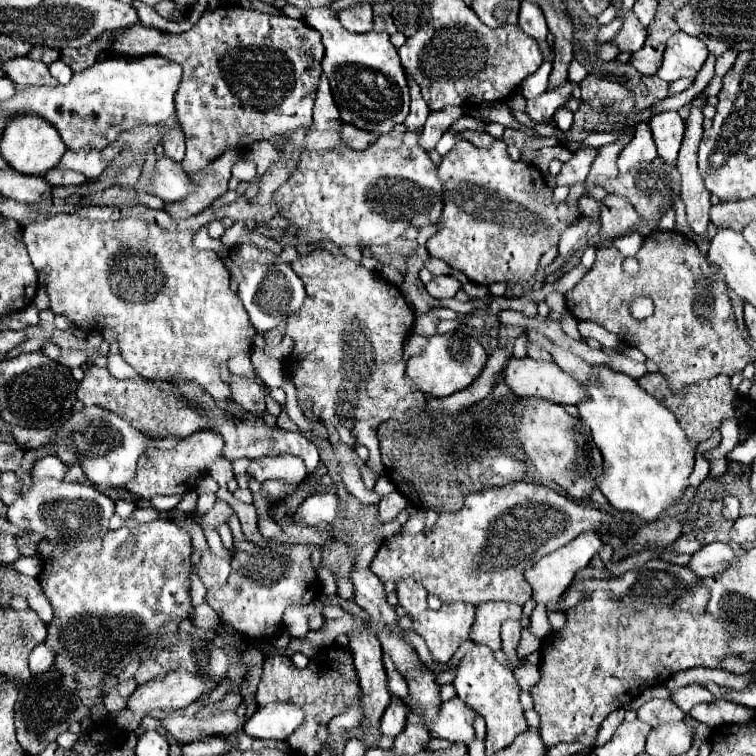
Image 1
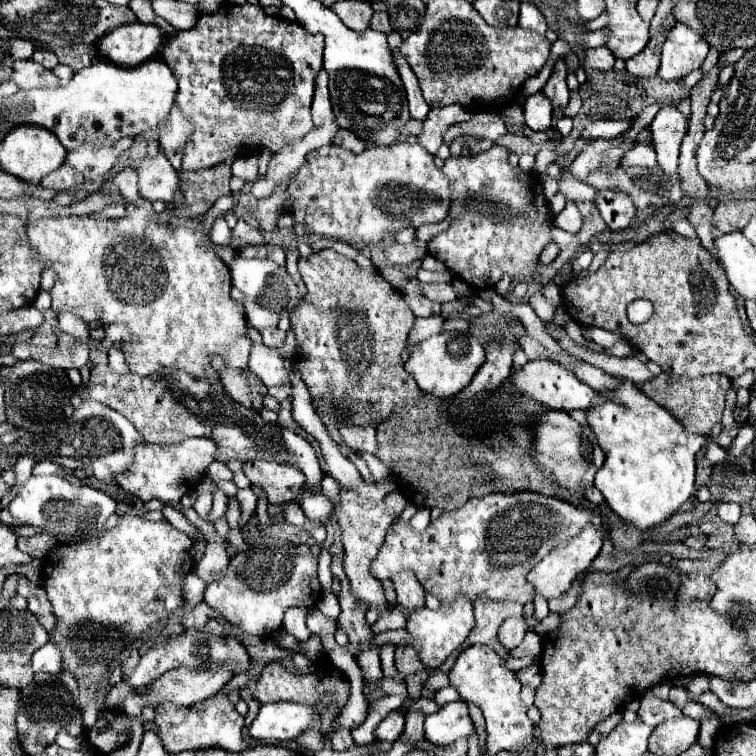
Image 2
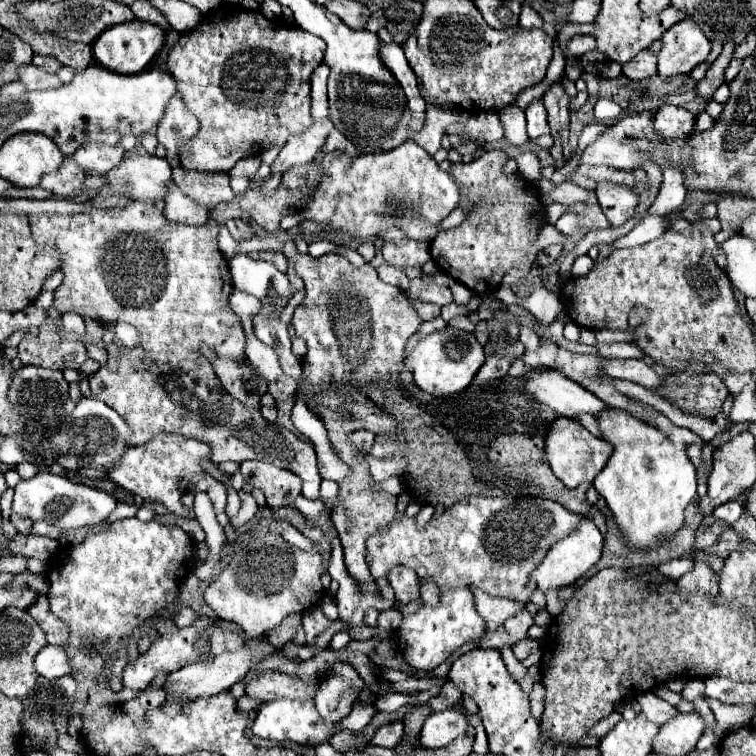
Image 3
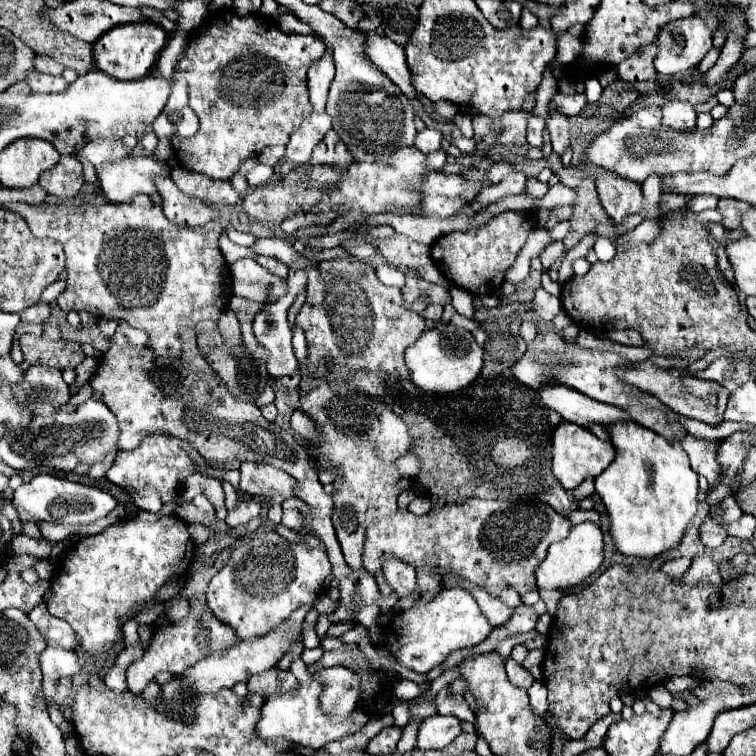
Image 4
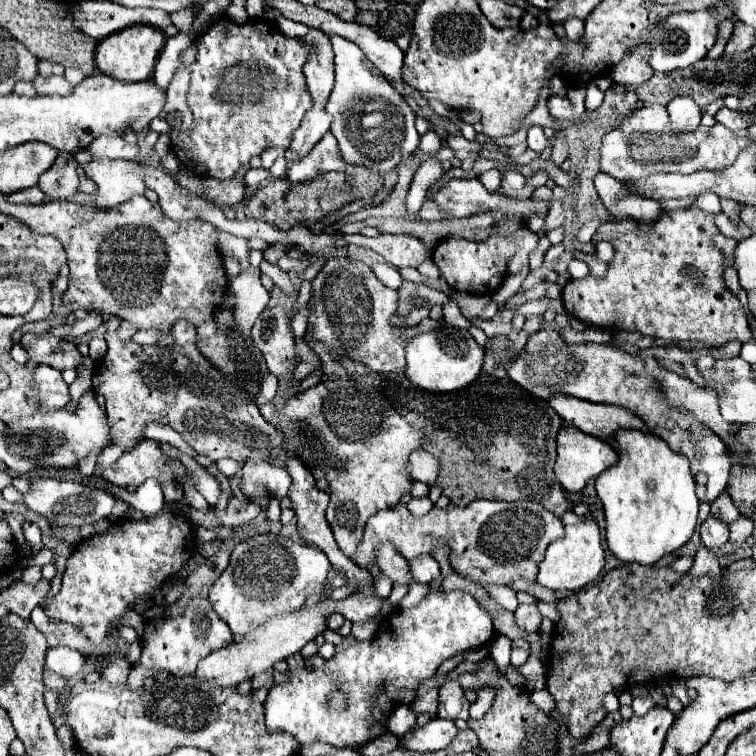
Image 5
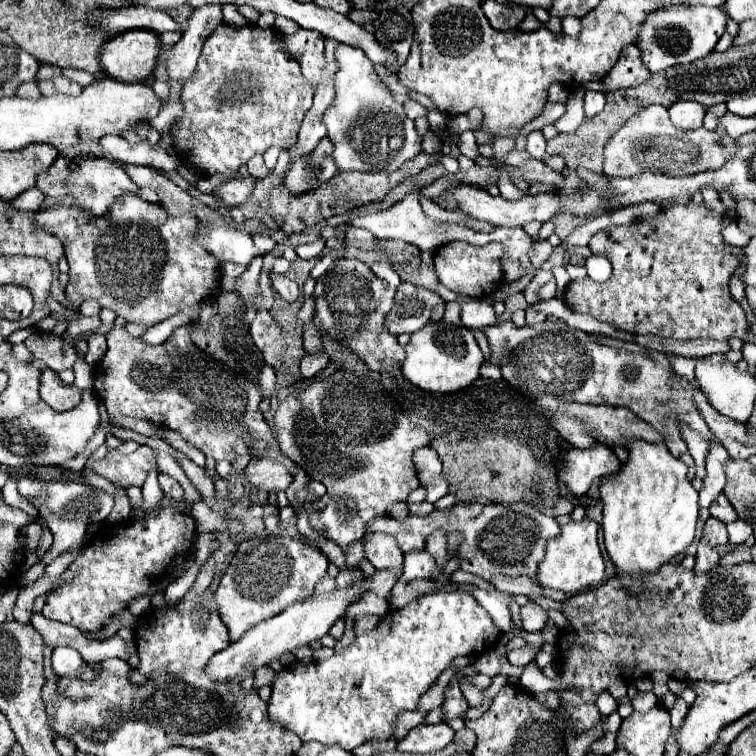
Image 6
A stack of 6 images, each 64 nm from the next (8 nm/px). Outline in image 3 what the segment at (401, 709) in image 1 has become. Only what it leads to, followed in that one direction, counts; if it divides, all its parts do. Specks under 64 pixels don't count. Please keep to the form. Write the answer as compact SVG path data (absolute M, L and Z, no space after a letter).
M392 722L382 726L374 738L370 740L372 746L382 746L382 748L396 748L396 744L402 740L404 736L404 724L402 722Z

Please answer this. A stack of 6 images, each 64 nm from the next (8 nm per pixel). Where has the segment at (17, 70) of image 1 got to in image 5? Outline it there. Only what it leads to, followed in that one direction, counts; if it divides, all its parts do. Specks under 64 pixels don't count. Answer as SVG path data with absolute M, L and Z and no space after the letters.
M36 76L32 84L38 90L38 94L60 94L60 96L68 96L68 94L74 92L74 86L64 76L50 76L50 78Z

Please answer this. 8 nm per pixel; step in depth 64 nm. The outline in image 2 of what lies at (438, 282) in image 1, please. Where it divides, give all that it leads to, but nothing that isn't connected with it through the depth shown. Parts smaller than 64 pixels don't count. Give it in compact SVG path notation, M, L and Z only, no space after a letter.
M420 284L420 290L428 300L434 300L440 304L456 300L456 290L452 288L452 284Z

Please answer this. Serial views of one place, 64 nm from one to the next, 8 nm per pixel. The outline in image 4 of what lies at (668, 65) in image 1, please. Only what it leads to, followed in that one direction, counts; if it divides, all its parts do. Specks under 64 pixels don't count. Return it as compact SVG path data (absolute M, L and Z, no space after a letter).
M688 16L688 18L668 22L668 26L664 26L656 36L656 44L658 44L658 54L654 58L654 68L658 74L672 76L700 64L700 60L712 48L712 32L700 16Z

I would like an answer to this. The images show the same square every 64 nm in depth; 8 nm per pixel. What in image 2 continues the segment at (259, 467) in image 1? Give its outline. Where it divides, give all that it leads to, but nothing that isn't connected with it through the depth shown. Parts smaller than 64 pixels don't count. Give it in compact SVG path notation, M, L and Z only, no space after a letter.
M250 460L244 464L244 474L252 484L260 486L266 492L268 502L276 506L292 502L304 484L304 474L288 464Z

